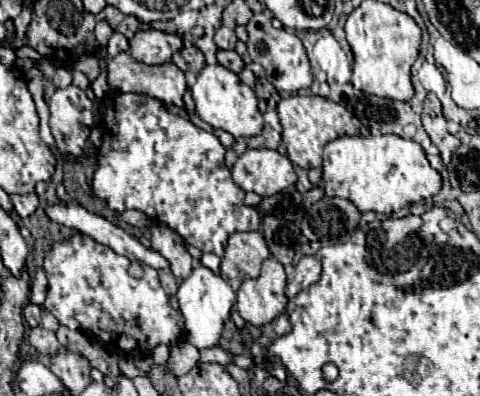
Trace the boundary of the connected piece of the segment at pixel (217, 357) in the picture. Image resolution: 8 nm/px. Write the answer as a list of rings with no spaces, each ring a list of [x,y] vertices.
[[[208,347],[208,349],[202,349],[200,351],[200,359],[204,363],[222,363],[222,365],[228,365],[232,363],[232,357],[228,355],[228,351],[224,351],[222,347]]]

